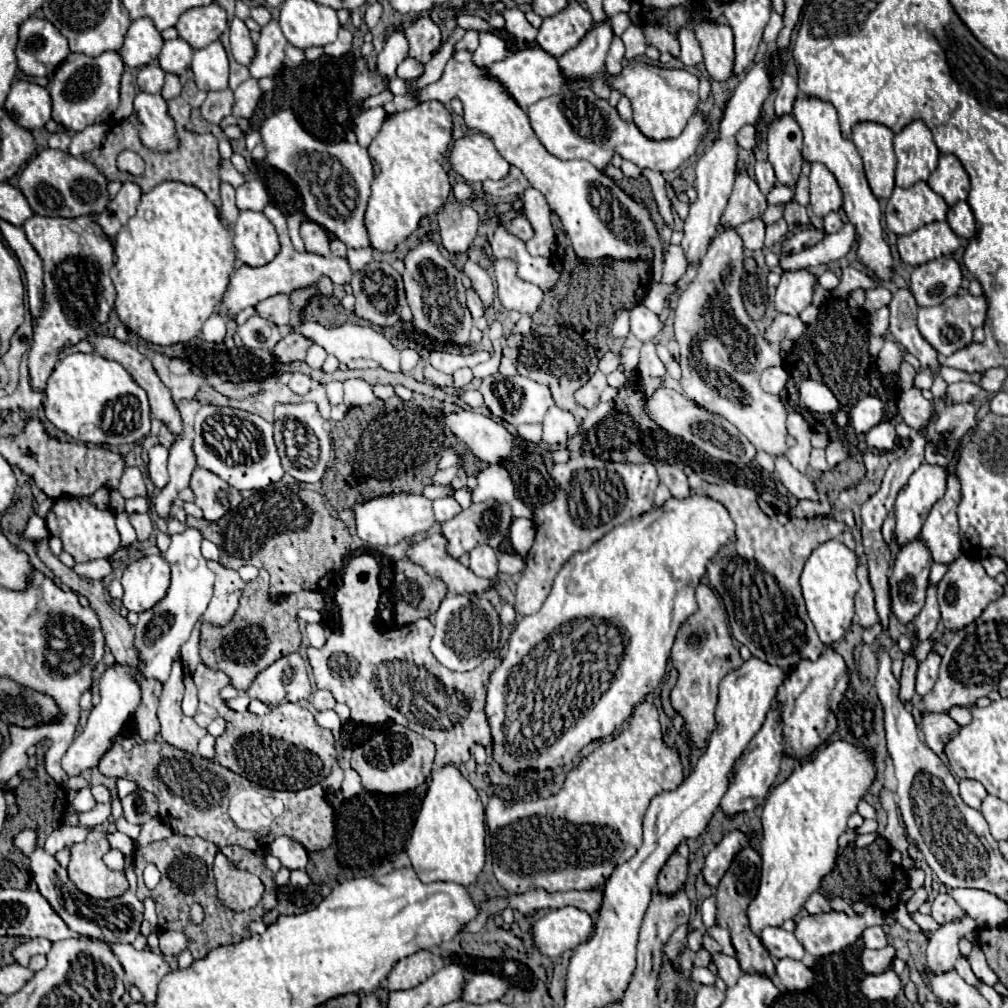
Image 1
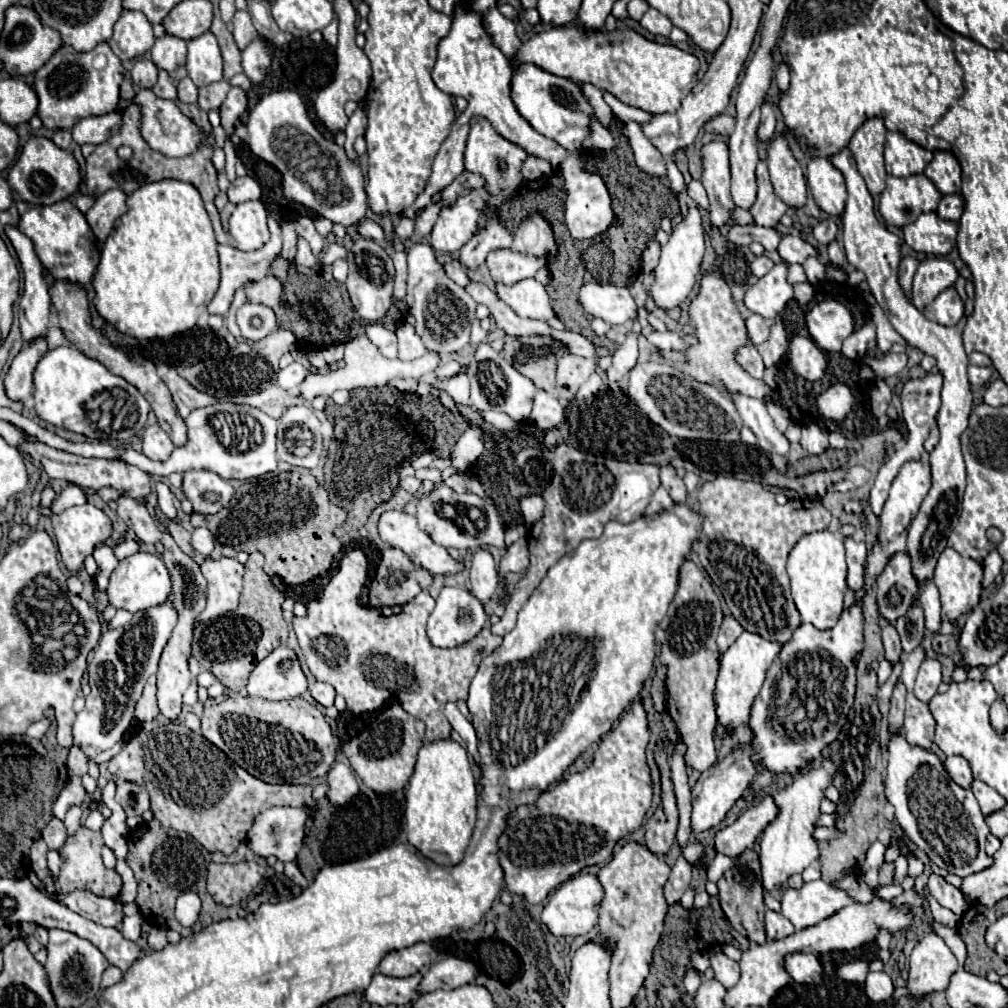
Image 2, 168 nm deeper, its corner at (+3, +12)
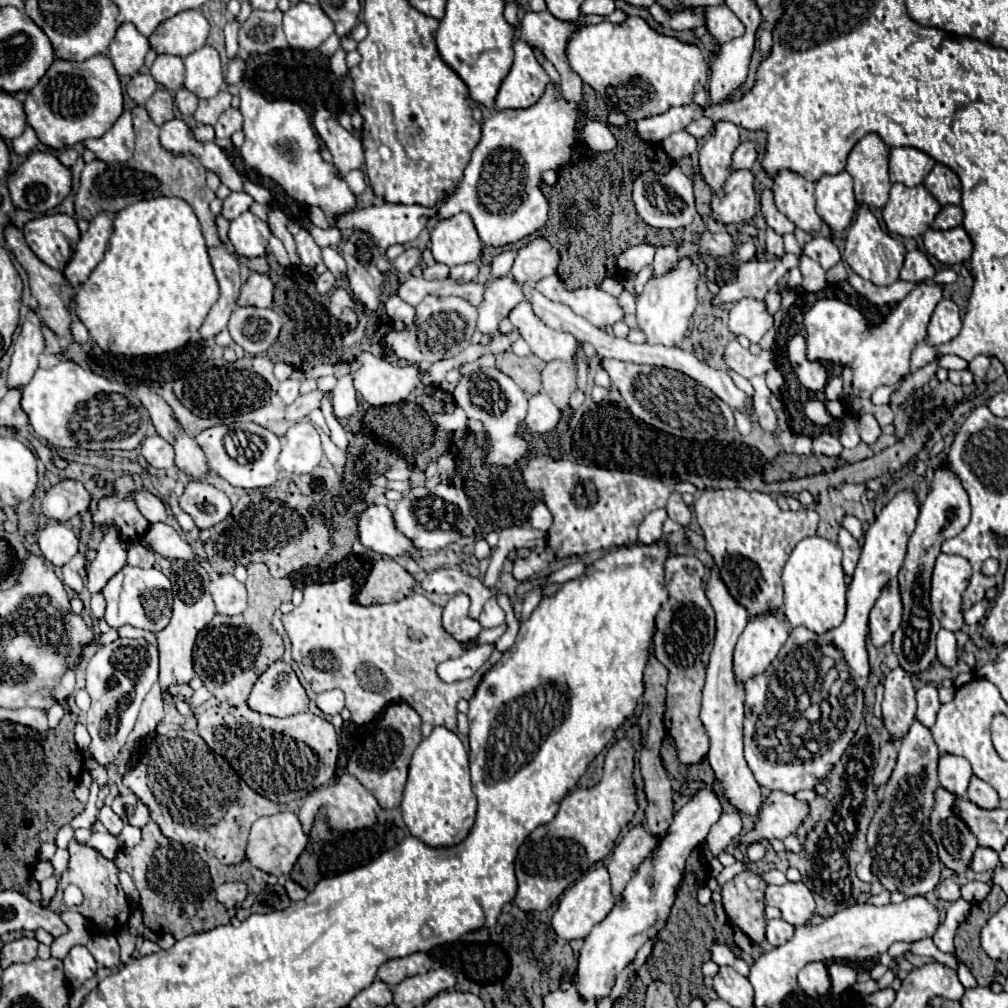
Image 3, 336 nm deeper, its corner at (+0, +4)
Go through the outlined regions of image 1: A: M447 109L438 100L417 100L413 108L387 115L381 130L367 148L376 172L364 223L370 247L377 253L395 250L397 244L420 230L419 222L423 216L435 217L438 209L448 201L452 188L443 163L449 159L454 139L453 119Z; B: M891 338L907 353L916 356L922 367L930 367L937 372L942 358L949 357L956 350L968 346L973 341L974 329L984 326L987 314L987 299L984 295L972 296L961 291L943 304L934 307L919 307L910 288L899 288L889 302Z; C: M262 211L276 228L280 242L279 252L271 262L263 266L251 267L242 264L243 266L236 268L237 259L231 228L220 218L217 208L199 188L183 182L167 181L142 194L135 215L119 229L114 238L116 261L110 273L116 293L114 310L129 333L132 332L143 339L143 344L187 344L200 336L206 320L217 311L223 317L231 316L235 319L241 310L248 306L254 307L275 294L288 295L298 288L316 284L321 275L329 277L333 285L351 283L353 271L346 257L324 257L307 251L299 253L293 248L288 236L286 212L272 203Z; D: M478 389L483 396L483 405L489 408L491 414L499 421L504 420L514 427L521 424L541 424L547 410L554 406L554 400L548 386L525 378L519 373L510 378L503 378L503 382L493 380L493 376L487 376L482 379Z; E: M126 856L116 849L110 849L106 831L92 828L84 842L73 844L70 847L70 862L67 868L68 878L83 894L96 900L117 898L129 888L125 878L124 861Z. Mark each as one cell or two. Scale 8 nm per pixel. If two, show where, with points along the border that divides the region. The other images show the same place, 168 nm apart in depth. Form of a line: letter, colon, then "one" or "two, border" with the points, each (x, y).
A: one
B: two, border (919, 307), (916, 318), (918, 331), (941, 358)
C: two, border (235, 267), (229, 276), (226, 289), (217, 304), (217, 310)
D: one
E: two, border (109, 848), (103, 854), (102, 860), (111, 869), (122, 871)

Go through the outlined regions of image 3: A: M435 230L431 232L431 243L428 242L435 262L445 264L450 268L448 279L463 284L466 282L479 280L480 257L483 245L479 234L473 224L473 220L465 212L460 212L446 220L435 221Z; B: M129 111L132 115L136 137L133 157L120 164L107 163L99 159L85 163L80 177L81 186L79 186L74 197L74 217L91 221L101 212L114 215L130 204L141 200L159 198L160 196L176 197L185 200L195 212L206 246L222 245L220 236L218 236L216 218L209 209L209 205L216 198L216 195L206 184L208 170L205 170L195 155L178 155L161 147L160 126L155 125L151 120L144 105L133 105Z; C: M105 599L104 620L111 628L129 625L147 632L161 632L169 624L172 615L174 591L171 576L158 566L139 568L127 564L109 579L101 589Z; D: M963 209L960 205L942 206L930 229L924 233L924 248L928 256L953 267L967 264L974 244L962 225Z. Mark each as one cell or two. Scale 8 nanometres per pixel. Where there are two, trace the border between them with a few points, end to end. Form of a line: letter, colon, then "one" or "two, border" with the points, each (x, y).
A: two, border (478, 263), (470, 262), (454, 265), (450, 268)
B: one
C: one
D: two, border (962, 225), (948, 229), (930, 229)

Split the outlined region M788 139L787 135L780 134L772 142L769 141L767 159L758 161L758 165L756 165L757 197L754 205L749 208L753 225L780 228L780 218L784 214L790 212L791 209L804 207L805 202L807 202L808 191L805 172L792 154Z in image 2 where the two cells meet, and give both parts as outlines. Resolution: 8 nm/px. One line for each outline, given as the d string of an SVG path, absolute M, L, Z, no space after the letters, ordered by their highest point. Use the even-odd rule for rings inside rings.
M780 134L769 141L767 168L774 191L792 210L807 202L805 172L792 154L787 135Z
M767 159L758 161L755 175L757 178L757 197L749 208L753 225L780 228L780 218L791 208L776 194L767 168Z

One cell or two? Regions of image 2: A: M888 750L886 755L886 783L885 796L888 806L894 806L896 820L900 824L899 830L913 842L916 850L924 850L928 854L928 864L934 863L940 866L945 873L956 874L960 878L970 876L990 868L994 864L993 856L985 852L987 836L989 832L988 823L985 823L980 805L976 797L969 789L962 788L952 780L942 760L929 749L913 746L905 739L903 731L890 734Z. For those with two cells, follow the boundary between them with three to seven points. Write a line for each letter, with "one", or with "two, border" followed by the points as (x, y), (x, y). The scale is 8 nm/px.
A: one

